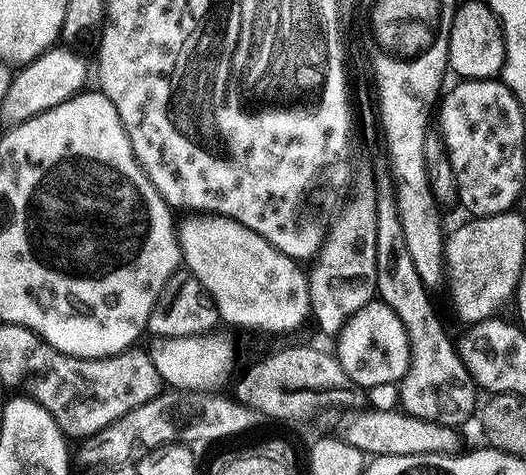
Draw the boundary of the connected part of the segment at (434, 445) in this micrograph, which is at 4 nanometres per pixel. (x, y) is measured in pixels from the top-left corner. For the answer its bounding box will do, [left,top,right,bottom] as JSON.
[334,409,459,457]

